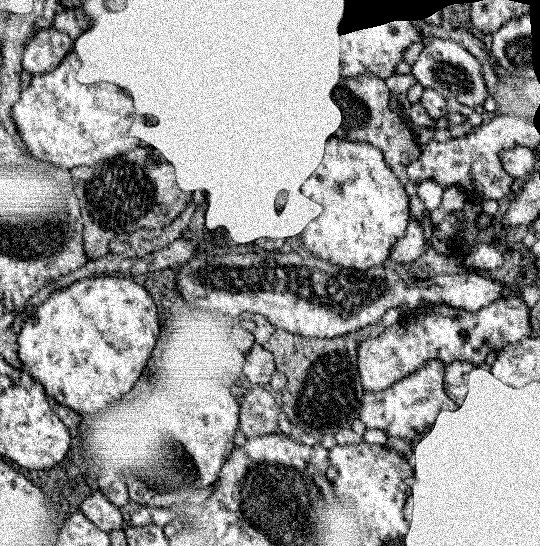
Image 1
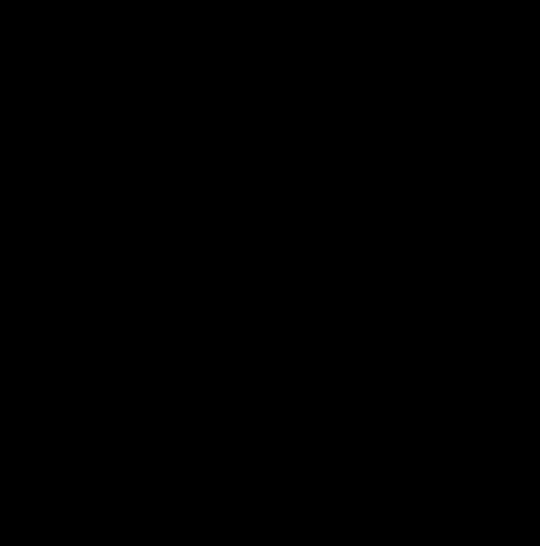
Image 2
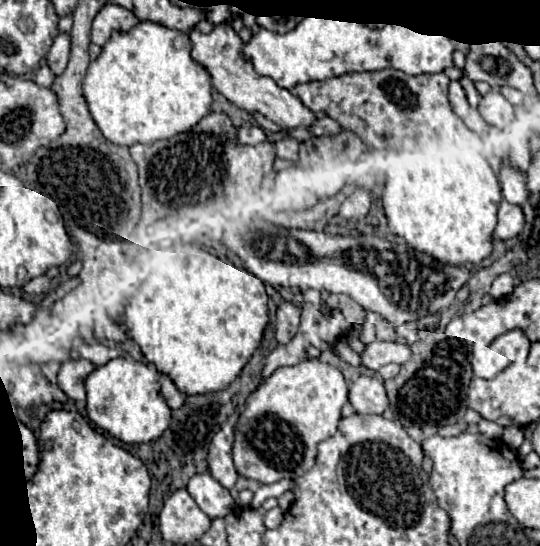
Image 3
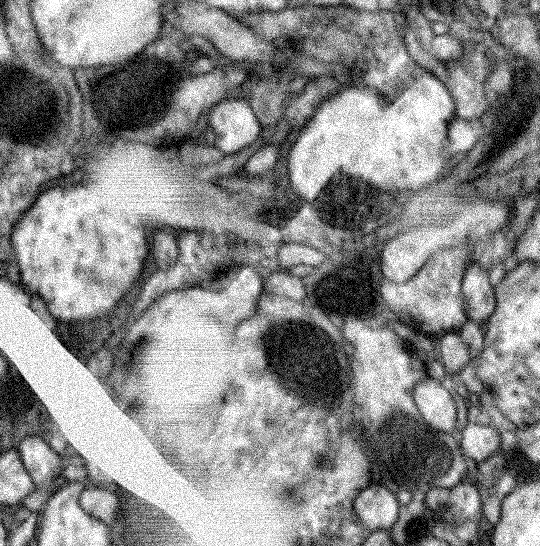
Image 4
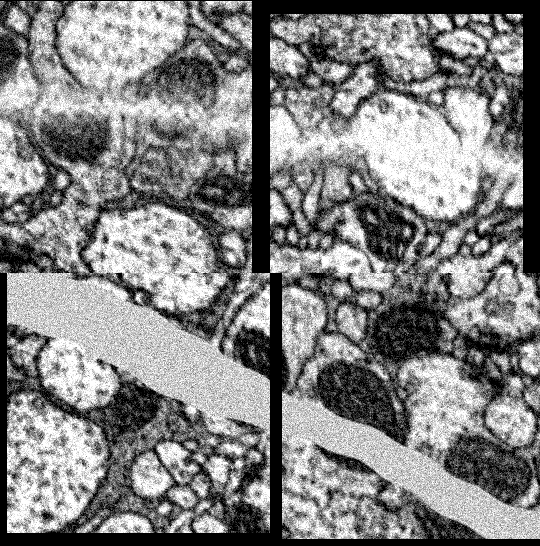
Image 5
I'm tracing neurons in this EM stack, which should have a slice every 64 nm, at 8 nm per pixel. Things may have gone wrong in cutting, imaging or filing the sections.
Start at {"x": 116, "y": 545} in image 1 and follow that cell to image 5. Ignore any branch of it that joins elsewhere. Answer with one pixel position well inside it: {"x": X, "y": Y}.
{"x": 180, "y": 495}

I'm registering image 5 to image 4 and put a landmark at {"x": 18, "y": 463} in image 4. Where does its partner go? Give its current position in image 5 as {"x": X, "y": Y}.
{"x": 155, "y": 461}

